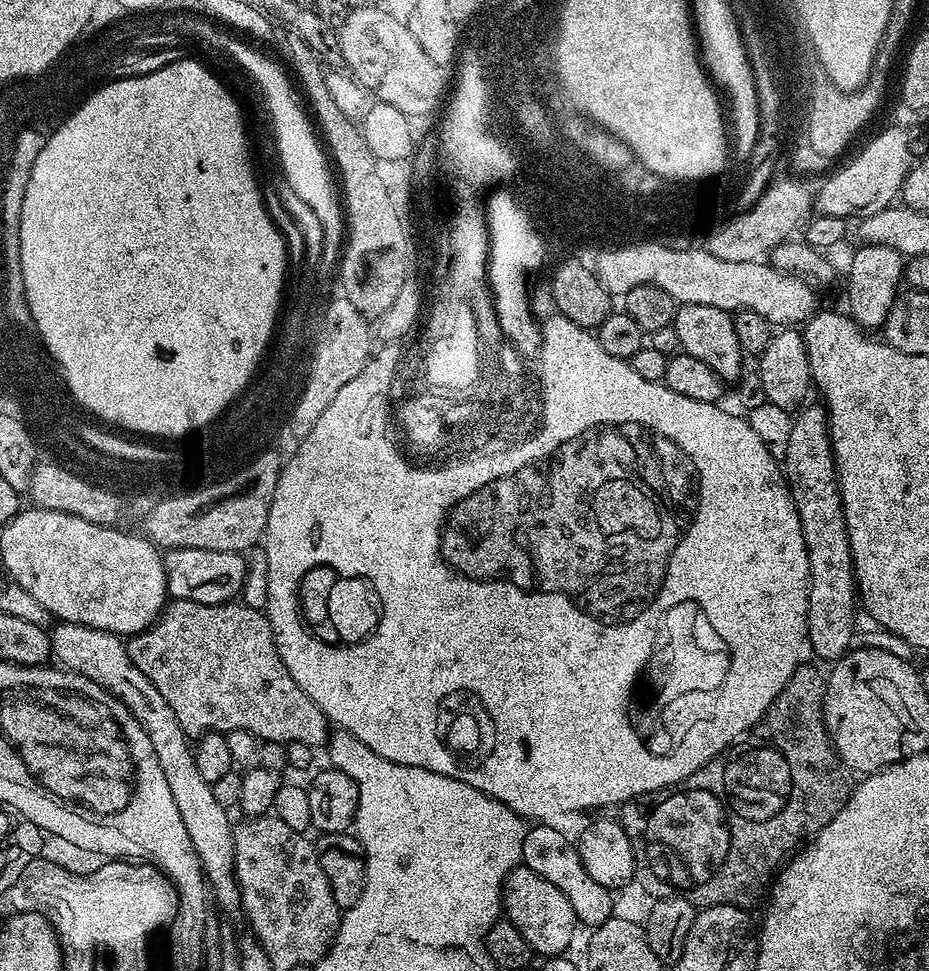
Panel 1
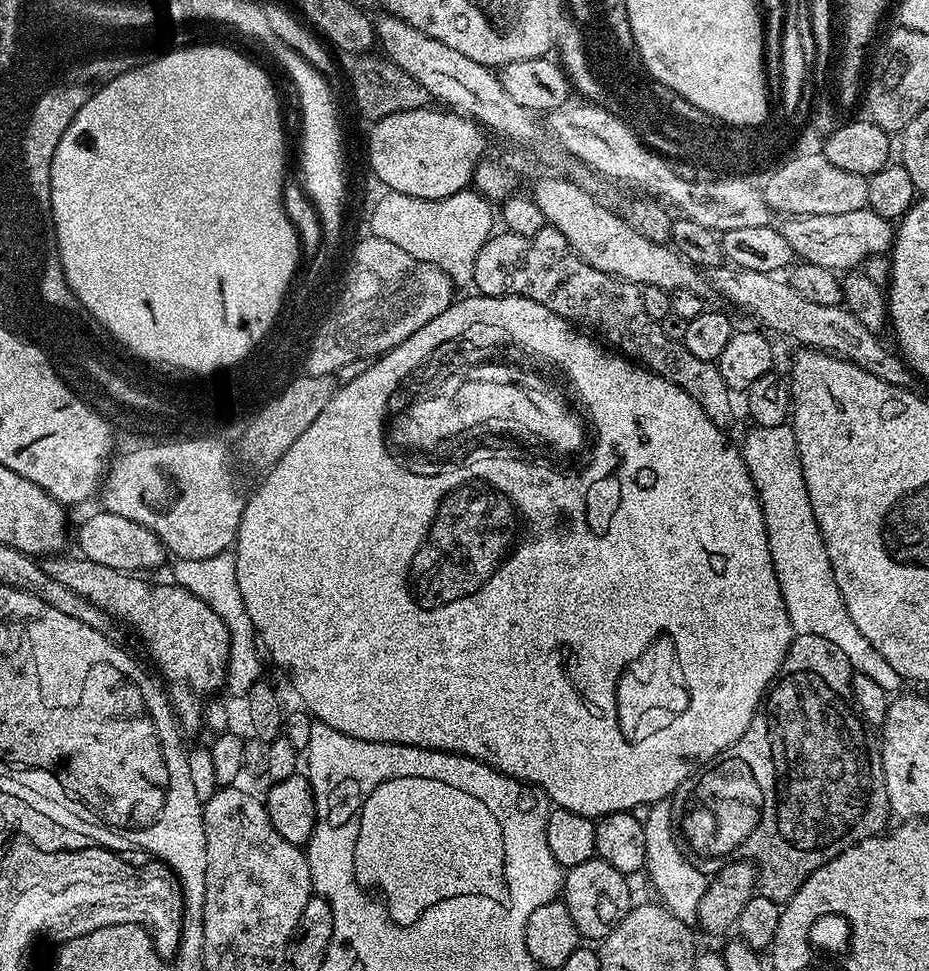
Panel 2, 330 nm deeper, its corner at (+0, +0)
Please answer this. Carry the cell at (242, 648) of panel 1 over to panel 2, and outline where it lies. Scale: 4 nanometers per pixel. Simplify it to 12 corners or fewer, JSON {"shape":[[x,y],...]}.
{"shape":[[68,554],[50,578],[148,643],[179,727],[201,731],[230,630],[180,584]]}

